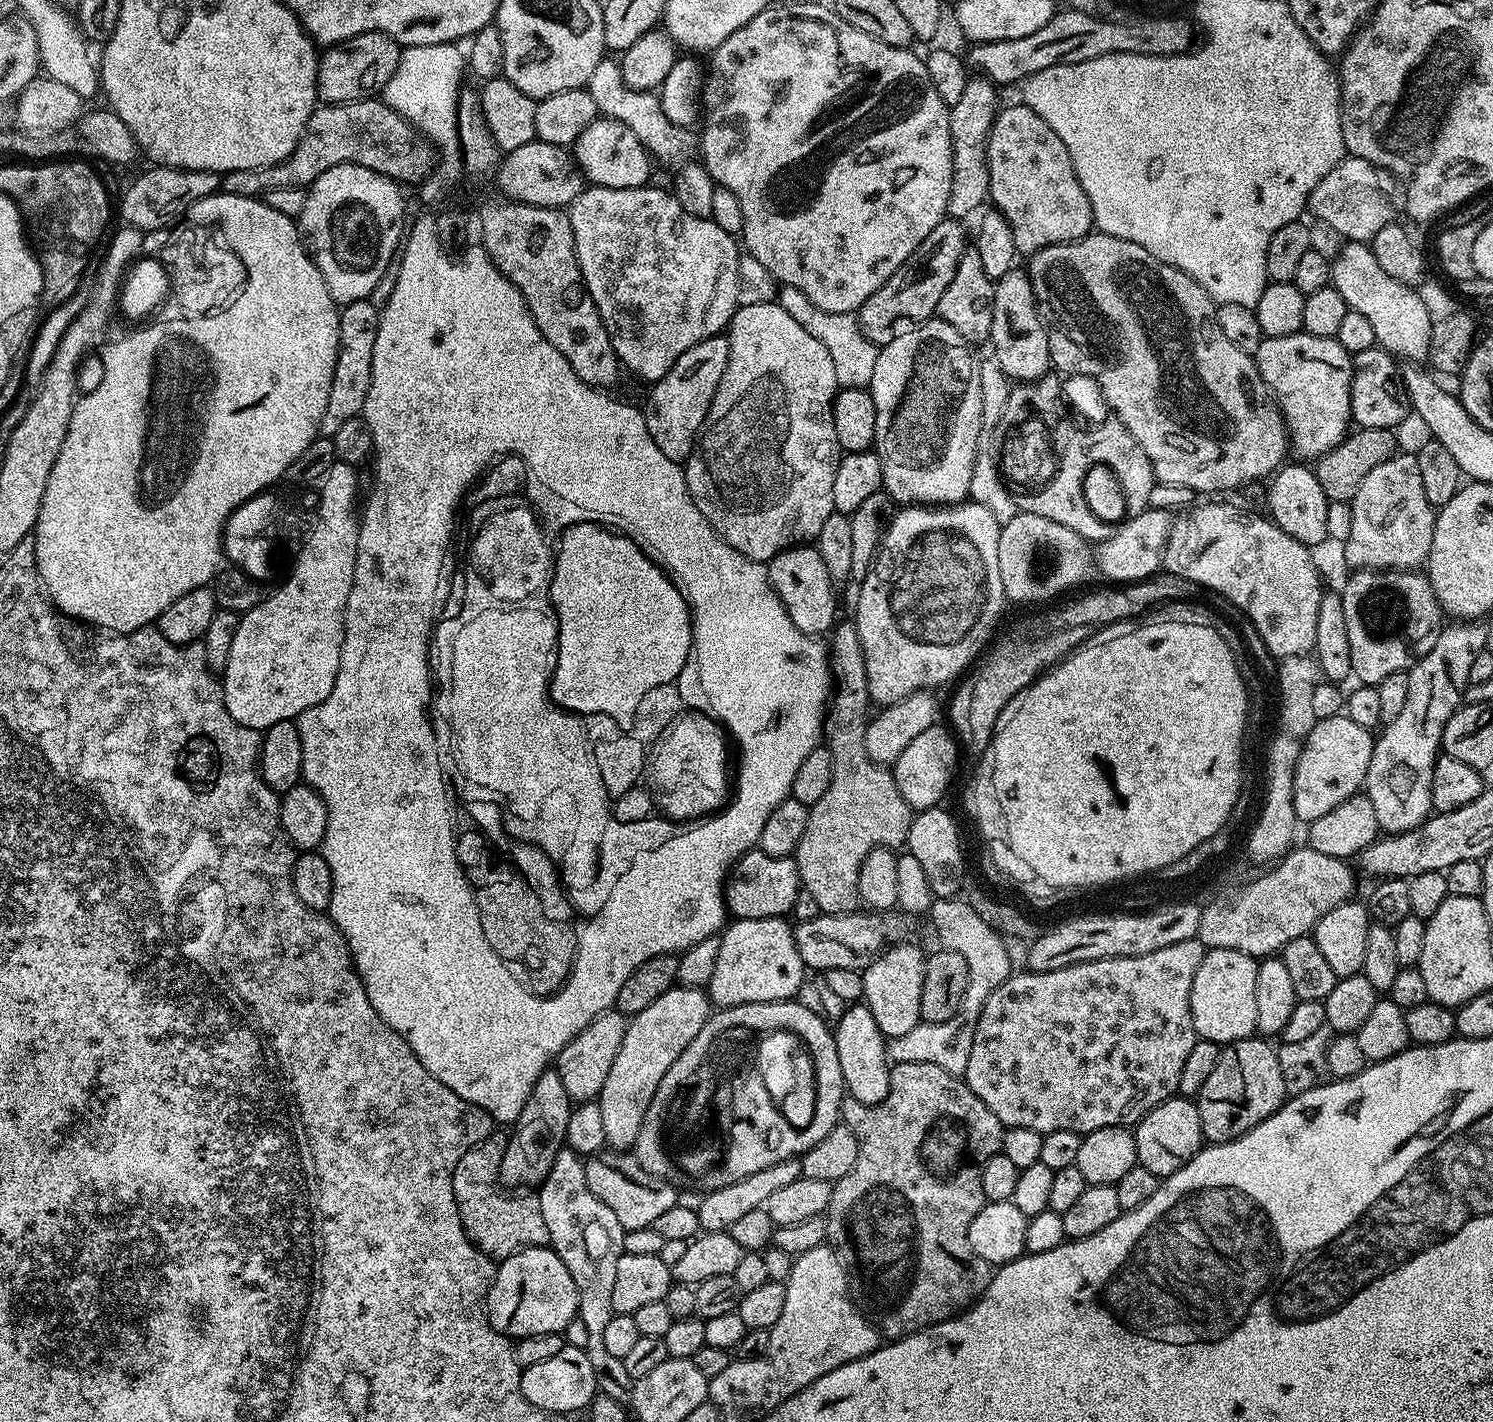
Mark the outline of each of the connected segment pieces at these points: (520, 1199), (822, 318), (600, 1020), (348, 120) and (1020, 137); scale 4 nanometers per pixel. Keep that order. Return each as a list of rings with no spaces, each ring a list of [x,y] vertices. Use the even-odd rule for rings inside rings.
[[[493,1131],[491,1136],[487,1136],[482,1142],[466,1150],[466,1154],[458,1158],[458,1166],[452,1179],[454,1198],[458,1202],[458,1210],[466,1234],[476,1247],[497,1261],[502,1261],[524,1248],[542,1248],[548,1244],[548,1231],[546,1222],[542,1218],[539,1195],[509,1194],[502,1190],[498,1183],[502,1154],[506,1154],[508,1145],[508,1136],[500,1132],[503,1131]]]
[[[789,284],[779,289],[776,300],[804,330],[826,346],[834,362],[835,380],[840,388],[865,388],[871,385],[879,347],[870,343],[862,334],[859,317],[855,313],[822,310],[802,290]]]
[[[615,1010],[602,1013],[582,1034],[578,1034],[556,1056],[554,1071],[562,1078],[562,1086],[566,1086],[566,1094],[573,1102],[596,1100],[600,1095],[606,1077],[610,1075],[610,1066],[614,1066],[614,1058],[618,1058],[618,1049],[622,1047],[622,1038],[626,1038],[628,1020]]]
[[[383,99],[355,100],[349,104],[321,103],[312,111],[304,135],[286,159],[265,168],[223,173],[222,188],[230,194],[257,198],[263,198],[270,190],[307,190],[315,180],[322,178],[322,174],[326,174],[326,170],[330,170],[330,166],[343,164],[366,166],[391,180],[416,186],[432,176],[438,164],[438,152],[431,140]]]
[[[1016,102],[1009,108],[1001,107],[996,113],[988,135],[988,173],[988,200],[996,203],[993,204],[995,211],[1001,212],[1010,226],[1017,253],[1024,255],[1025,252],[1025,257],[1030,258],[1038,250],[1081,240],[1093,231],[1090,198],[1086,198],[1086,190],[1082,190],[1082,182],[1078,182],[1078,174],[1074,174],[1070,150],[1066,150],[1062,138],[1058,138],[1058,134],[1054,134],[1054,130],[1050,130],[1050,126],[1046,126],[1046,122],[1023,102]]]

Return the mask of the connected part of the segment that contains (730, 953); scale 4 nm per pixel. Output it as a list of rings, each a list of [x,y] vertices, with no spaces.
[[[785,917],[733,919],[720,936],[718,963],[714,965],[714,978],[710,978],[706,991],[709,1001],[717,1009],[733,1008],[743,1004],[778,1004],[796,998],[805,981],[806,969],[798,954],[796,933],[793,925]]]

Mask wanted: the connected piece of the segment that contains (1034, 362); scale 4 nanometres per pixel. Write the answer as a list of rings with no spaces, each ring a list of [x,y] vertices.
[[[1013,266],[1000,280],[995,281],[995,285],[994,322],[990,326],[991,355],[1009,381],[1043,380],[1052,368],[1052,355],[1048,345],[1046,320],[1038,307],[1038,298],[1034,294],[1030,278],[1021,269],[1019,272],[1019,267]]]

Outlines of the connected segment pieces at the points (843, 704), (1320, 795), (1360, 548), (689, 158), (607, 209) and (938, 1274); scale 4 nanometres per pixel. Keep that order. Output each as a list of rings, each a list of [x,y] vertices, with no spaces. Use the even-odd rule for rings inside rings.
[[[837,623],[831,629],[831,636],[834,691],[826,709],[822,740],[834,762],[834,778],[826,794],[809,807],[806,830],[794,859],[803,891],[815,898],[821,913],[844,916],[861,907],[858,870],[866,862],[866,854],[875,848],[903,849],[908,842],[914,809],[902,798],[895,775],[885,765],[875,764],[866,750],[870,697],[864,651],[855,623]]]
[[[1343,714],[1317,720],[1311,725],[1308,737],[1303,737],[1298,766],[1294,770],[1294,810],[1297,821],[1311,822],[1322,818],[1334,806],[1346,802],[1364,788],[1370,766],[1374,736],[1369,729],[1350,722]]]
[[[1397,454],[1390,457],[1382,466],[1374,466],[1362,486],[1358,486],[1351,501],[1354,522],[1350,525],[1350,538],[1343,541],[1344,560],[1352,570],[1416,570],[1427,561],[1434,538],[1437,509],[1426,498],[1422,490],[1422,474],[1418,471],[1415,455]]]
[[[605,58],[598,62],[598,67],[594,70],[594,74],[590,74],[586,85],[590,98],[594,98],[594,106],[596,107],[597,113],[601,117],[617,120],[626,126],[630,126],[630,131],[638,137],[638,142],[642,142],[642,146],[646,146],[646,150],[657,161],[664,160],[665,166],[672,168],[671,170],[678,170],[684,164],[695,161],[698,156],[697,133],[692,133],[694,131],[691,127],[680,127],[672,124],[663,112],[661,108],[661,97],[656,92],[631,92],[626,86],[619,63],[615,59],[611,59]]]
[[[588,186],[567,209],[570,230],[574,230],[574,246],[578,254],[578,266],[582,270],[584,285],[590,298],[594,298],[594,306],[598,306],[598,314],[610,334],[610,342],[614,346],[616,357],[620,359],[621,365],[627,371],[629,368],[634,375],[641,376],[642,379],[648,380],[647,382],[662,379],[670,370],[670,366],[674,366],[674,362],[678,362],[678,358],[682,358],[682,354],[690,350],[690,346],[711,336],[721,335],[727,329],[738,307],[738,262],[742,255],[741,245],[733,233],[722,230],[722,226],[718,226],[712,219],[703,220],[694,218],[694,214],[686,214],[686,210],[682,210],[676,195],[669,189],[667,192],[664,188],[652,187],[614,190],[613,188]]]
[[[930,1062],[893,1063],[890,1068],[890,1090],[886,1098],[877,1104],[863,1104],[851,1098],[840,1105],[843,1123],[854,1130],[858,1138],[858,1162],[854,1162],[854,1170],[846,1174],[846,1178],[836,1181],[832,1186],[829,1213],[841,1220],[841,1228],[848,1232],[848,1249],[843,1249],[842,1259],[850,1273],[850,1288],[858,1301],[859,1307],[874,1321],[881,1333],[888,1338],[908,1336],[911,1332],[920,1332],[943,1320],[951,1320],[961,1312],[972,1307],[980,1295],[988,1289],[994,1271],[978,1254],[974,1254],[974,1246],[970,1246],[968,1231],[970,1222],[974,1222],[974,1214],[982,1210],[986,1203],[982,1194],[982,1166],[994,1153],[1000,1151],[1004,1141],[1005,1127],[990,1114],[990,1106],[970,1090],[970,1086],[961,1077],[942,1070],[942,1066],[930,1066]]]

